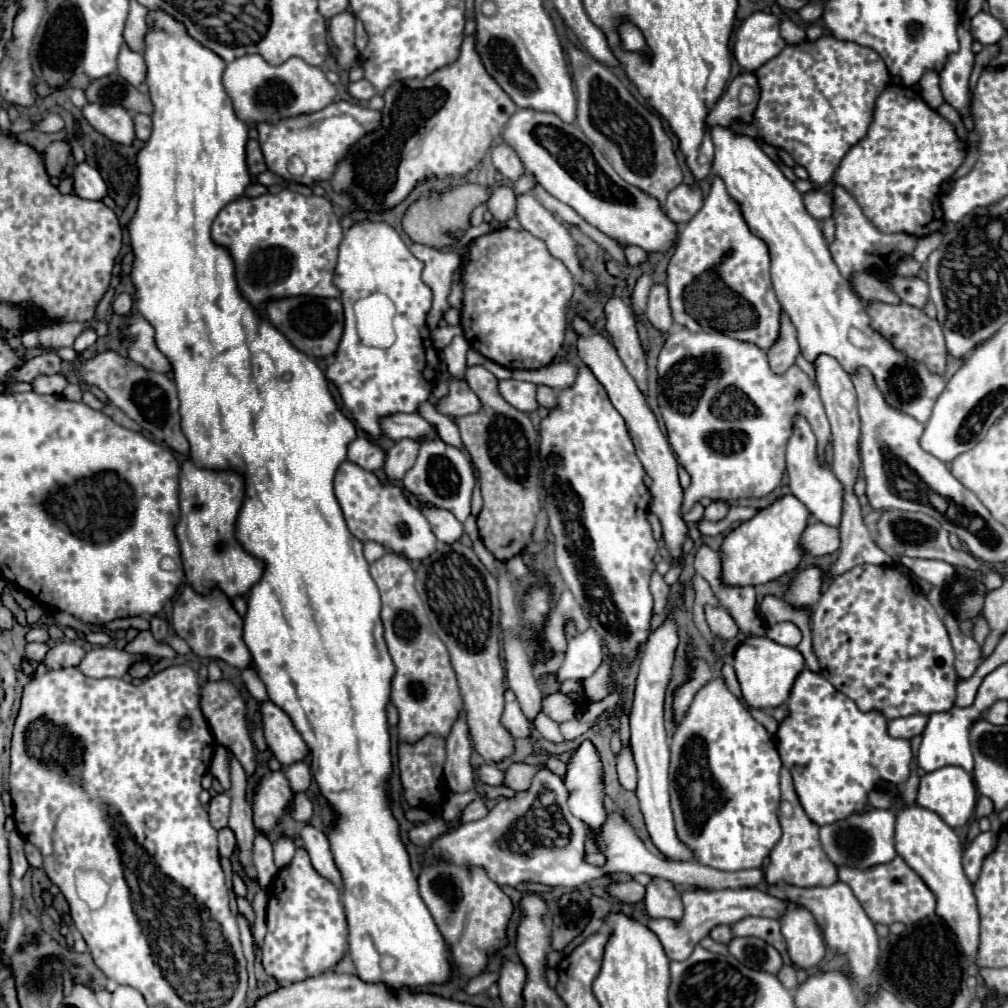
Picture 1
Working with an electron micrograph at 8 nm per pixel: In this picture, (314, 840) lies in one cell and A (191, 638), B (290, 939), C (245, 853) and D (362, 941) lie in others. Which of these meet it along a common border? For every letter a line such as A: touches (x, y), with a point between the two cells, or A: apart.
A: apart
B: touches (317, 871)
C: apart
D: touches (335, 862)

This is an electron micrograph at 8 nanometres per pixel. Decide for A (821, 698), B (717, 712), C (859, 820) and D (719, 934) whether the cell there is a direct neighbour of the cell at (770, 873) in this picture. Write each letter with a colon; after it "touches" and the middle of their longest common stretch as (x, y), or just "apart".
A: touches (798, 798)
B: touches (777, 841)
C: touches (823, 848)
D: apart

